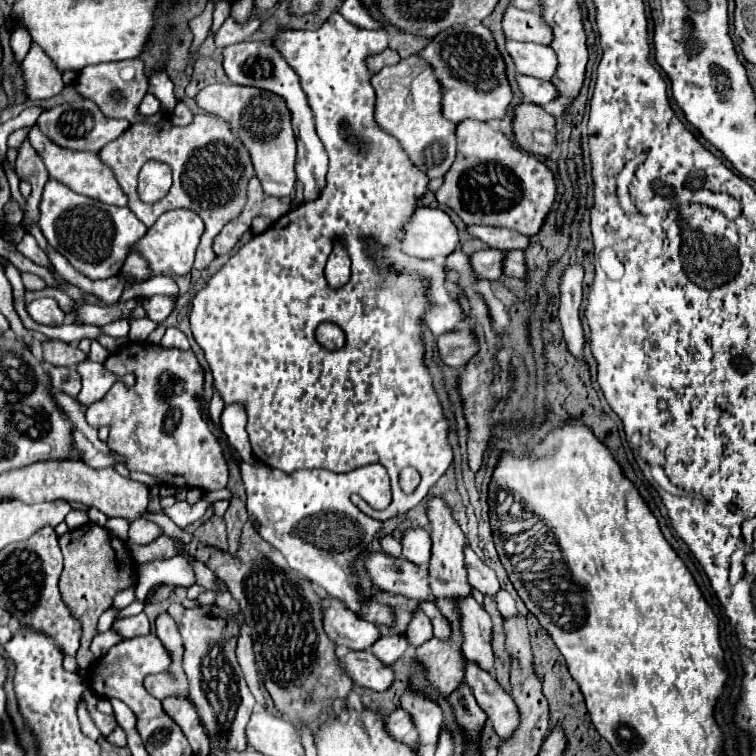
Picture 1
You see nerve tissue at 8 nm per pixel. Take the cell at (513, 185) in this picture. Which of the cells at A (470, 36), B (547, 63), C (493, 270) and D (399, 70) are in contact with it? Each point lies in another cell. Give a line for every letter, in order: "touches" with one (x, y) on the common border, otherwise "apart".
A: touches (464, 119)
B: apart
C: apart
D: touches (455, 150)

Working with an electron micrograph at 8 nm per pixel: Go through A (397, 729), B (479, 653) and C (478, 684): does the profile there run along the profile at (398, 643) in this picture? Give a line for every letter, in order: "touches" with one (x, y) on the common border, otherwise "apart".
A: apart
B: apart
C: apart

